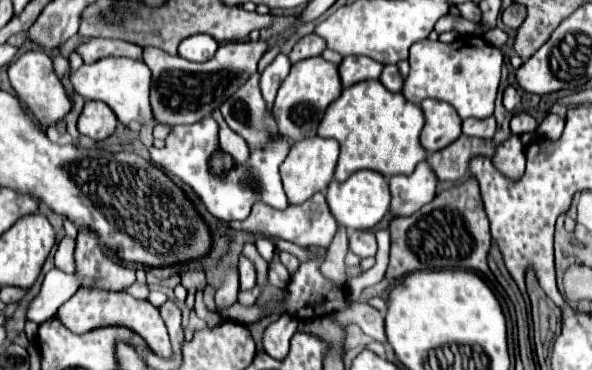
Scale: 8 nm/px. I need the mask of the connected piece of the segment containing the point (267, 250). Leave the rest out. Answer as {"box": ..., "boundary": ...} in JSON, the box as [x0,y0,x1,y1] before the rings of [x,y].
{"box":[256,240,275,263],"boundary":[[[258,240],[256,242],[256,248],[260,255],[267,263],[271,263],[273,261],[275,245],[272,242],[262,242],[263,240]]]}

